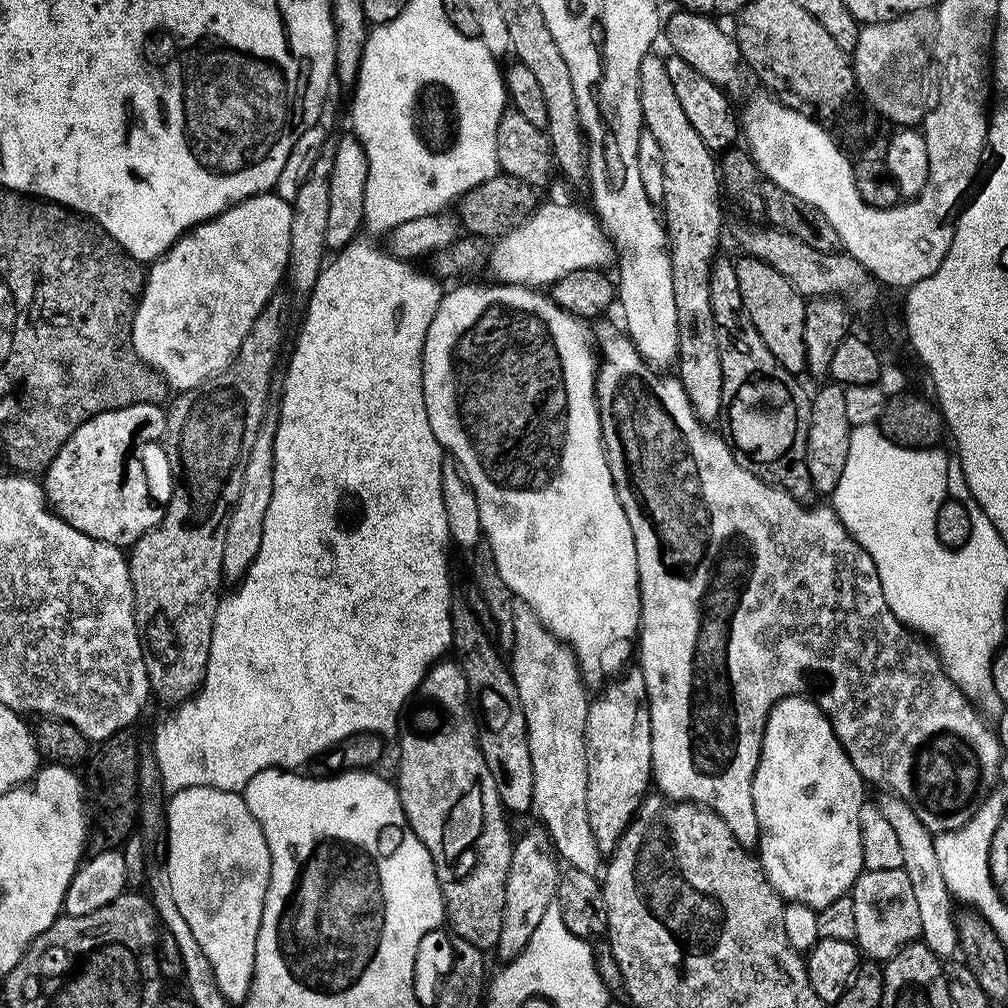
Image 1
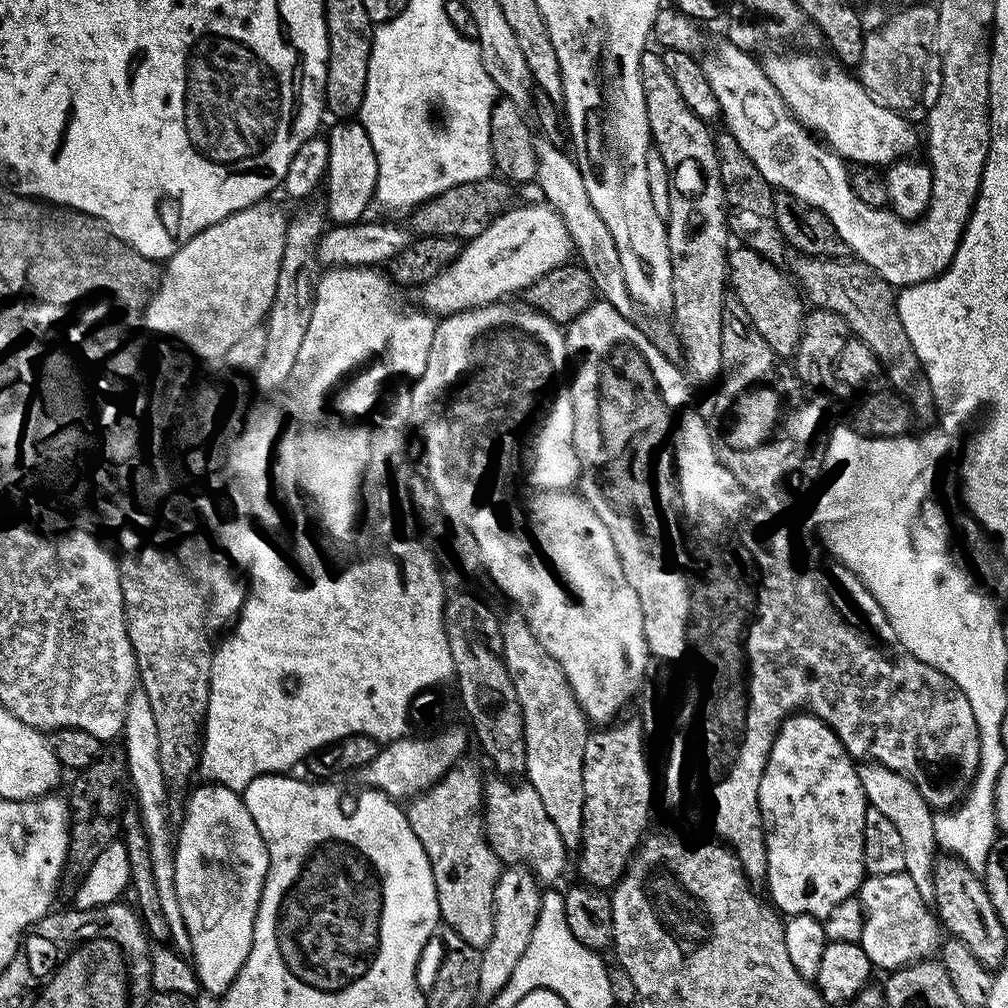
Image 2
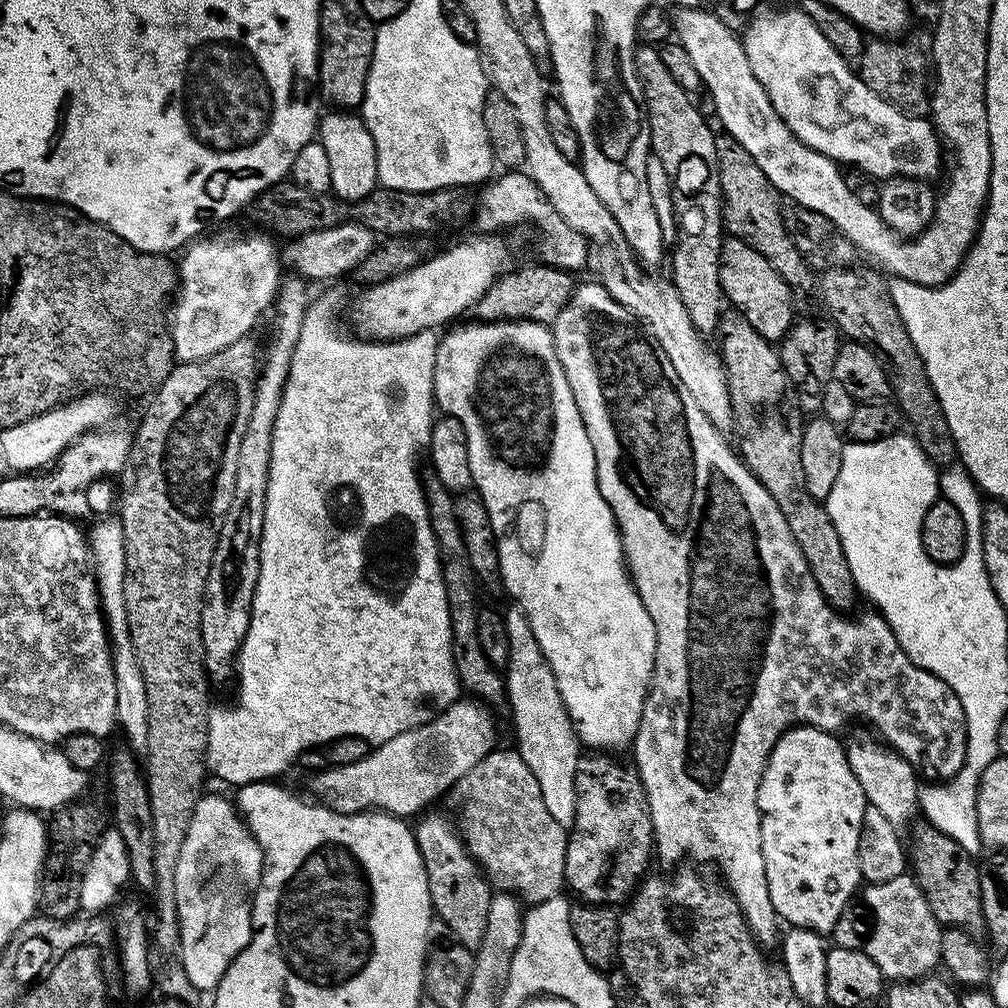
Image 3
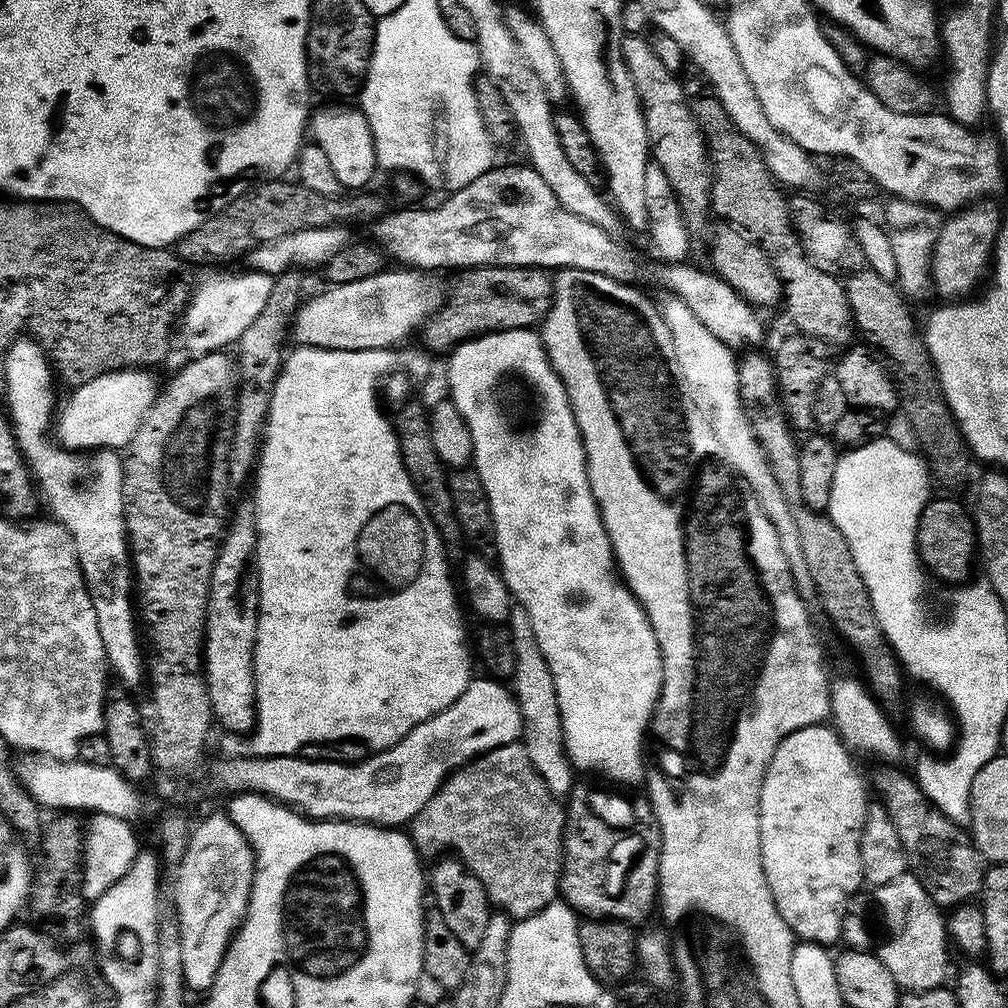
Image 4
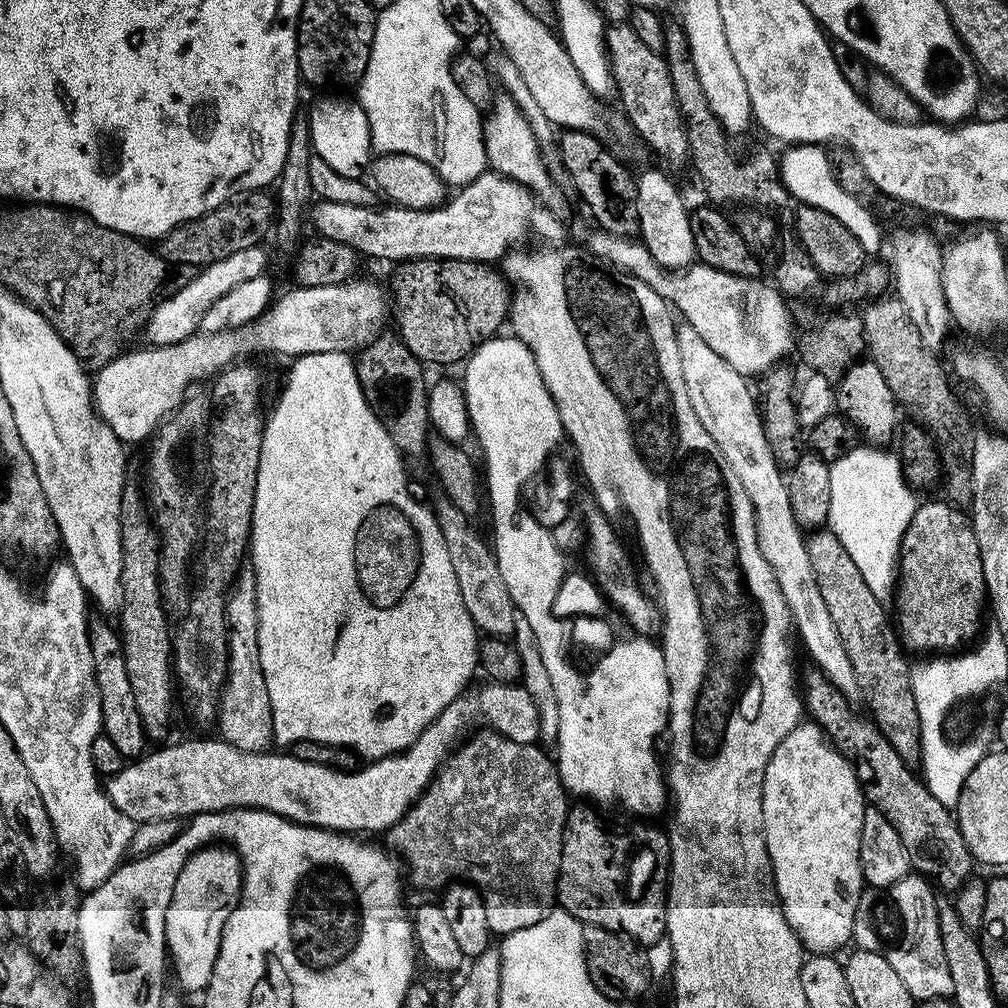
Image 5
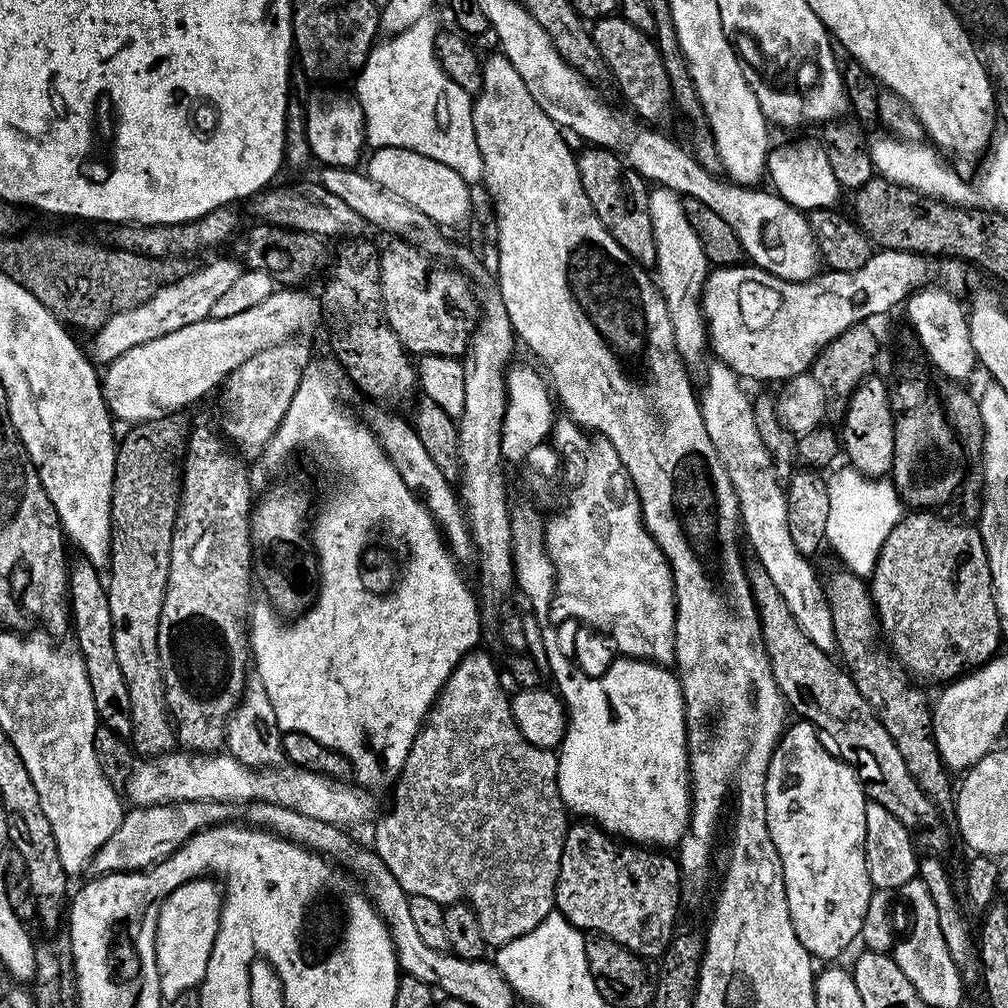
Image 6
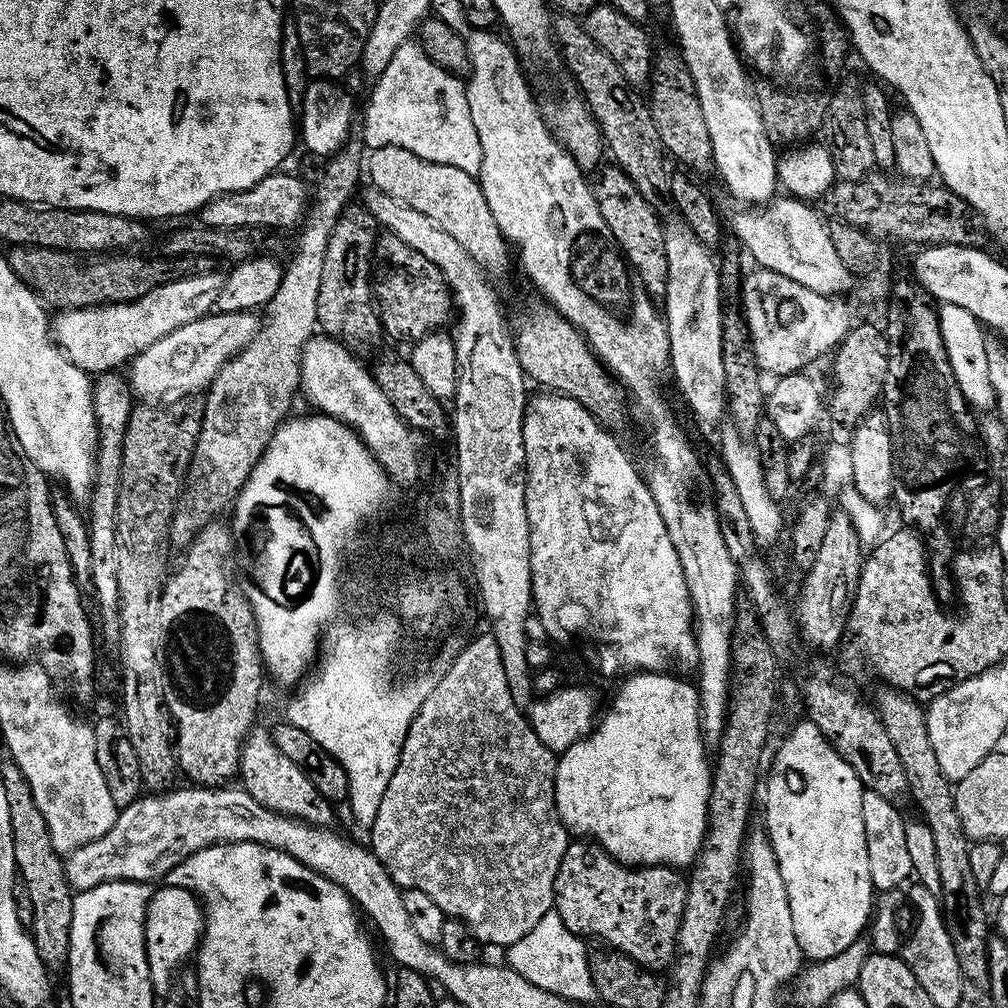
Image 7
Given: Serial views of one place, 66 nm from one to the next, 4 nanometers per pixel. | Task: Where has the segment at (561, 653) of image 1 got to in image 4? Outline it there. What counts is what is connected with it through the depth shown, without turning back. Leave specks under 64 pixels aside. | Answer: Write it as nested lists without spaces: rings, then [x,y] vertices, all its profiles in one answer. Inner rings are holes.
[[[516,606],[511,609],[506,621],[506,628],[511,633],[513,654],[516,659],[510,688],[514,693],[520,713],[524,719],[522,743],[530,762],[548,789],[557,798],[567,797],[574,783],[574,769],[568,753],[564,750],[564,731],[562,718],[558,710],[558,698],[554,690],[554,678],[550,674],[550,666],[546,666],[546,658],[542,658],[542,650],[538,650],[538,642],[534,638],[534,630],[530,626],[530,614]]]

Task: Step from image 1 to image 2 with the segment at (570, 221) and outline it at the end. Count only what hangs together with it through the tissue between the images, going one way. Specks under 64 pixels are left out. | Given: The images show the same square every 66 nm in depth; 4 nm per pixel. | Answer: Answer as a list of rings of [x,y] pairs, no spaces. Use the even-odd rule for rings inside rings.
[[[539,203],[524,204],[521,208],[512,206],[495,216],[492,224],[486,226],[486,230],[482,230],[482,234],[478,234],[463,245],[459,255],[447,267],[419,287],[421,307],[433,315],[443,318],[447,315],[464,312],[466,309],[497,303],[509,297],[506,295],[512,292],[521,293],[542,274],[567,263],[574,252],[572,238],[562,218],[554,211],[551,204]]]

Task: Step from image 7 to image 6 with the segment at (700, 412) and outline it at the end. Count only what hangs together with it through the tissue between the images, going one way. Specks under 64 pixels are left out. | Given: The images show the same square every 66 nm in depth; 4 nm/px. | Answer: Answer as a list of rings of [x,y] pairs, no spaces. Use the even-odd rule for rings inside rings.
[[[656,186],[649,191],[647,201],[650,222],[654,229],[654,243],[657,247],[654,272],[658,277],[658,287],[670,310],[670,322],[674,326],[674,342],[678,346],[678,354],[684,361],[692,362],[703,354],[704,348],[706,352],[708,344],[702,297],[710,263],[703,252],[702,244],[698,242],[694,228],[690,225],[690,220],[686,218],[683,197],[669,188]]]

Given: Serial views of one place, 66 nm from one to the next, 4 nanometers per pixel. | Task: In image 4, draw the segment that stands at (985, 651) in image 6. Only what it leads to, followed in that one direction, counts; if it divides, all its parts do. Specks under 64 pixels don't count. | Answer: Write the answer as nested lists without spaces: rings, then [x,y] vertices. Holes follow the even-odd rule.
[[[930,499],[921,510],[916,530],[916,550],[923,567],[940,580],[963,581],[977,548],[976,525],[969,509],[967,512],[956,500]]]

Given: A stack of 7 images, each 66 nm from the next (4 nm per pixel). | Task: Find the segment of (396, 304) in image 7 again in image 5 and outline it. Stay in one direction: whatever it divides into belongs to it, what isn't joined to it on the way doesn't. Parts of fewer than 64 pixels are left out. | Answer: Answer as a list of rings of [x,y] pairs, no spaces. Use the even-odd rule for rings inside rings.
[[[409,260],[401,263],[392,276],[391,295],[396,295],[396,324],[398,335],[425,366],[456,364],[467,361],[479,344],[492,339],[505,327],[510,316],[509,281],[503,271],[475,260]]]

